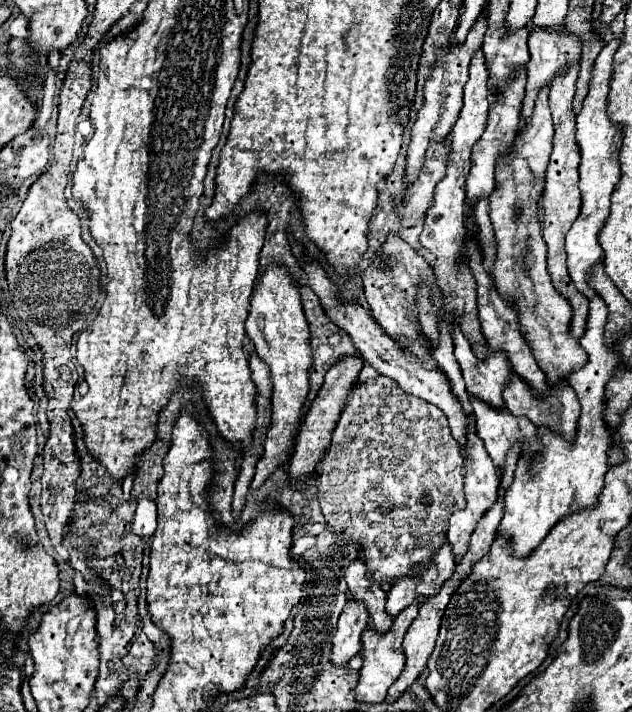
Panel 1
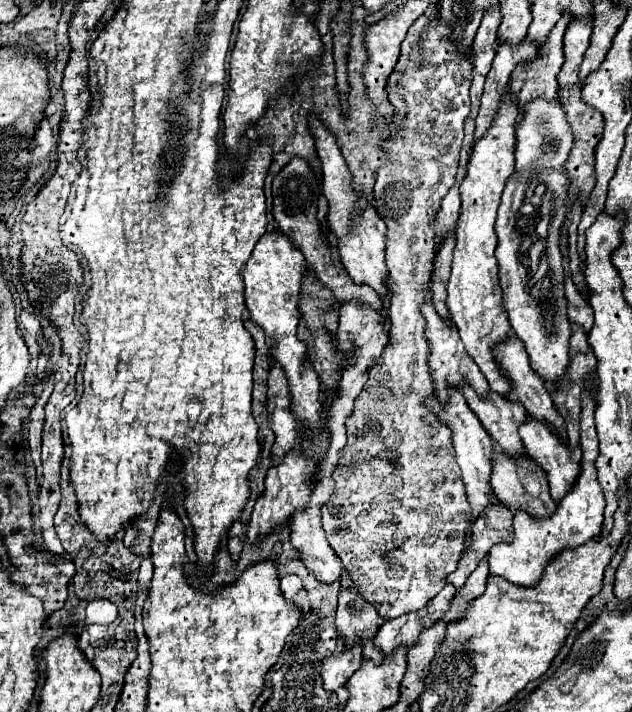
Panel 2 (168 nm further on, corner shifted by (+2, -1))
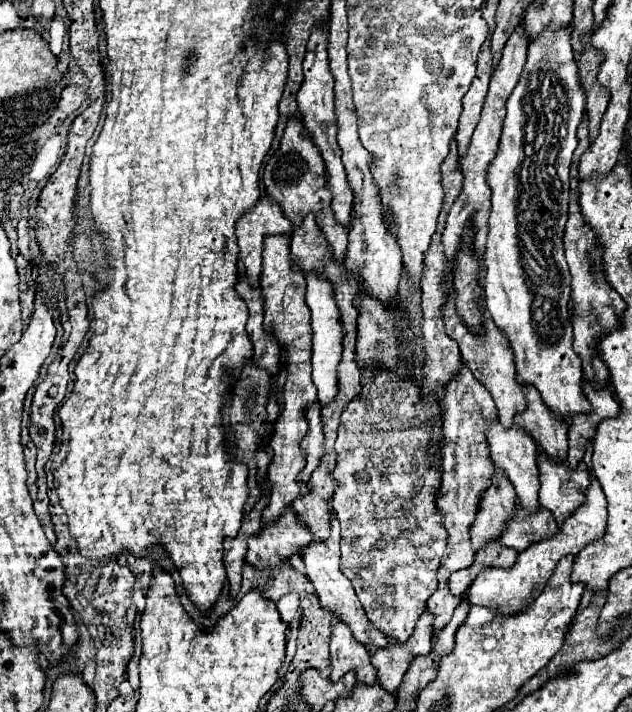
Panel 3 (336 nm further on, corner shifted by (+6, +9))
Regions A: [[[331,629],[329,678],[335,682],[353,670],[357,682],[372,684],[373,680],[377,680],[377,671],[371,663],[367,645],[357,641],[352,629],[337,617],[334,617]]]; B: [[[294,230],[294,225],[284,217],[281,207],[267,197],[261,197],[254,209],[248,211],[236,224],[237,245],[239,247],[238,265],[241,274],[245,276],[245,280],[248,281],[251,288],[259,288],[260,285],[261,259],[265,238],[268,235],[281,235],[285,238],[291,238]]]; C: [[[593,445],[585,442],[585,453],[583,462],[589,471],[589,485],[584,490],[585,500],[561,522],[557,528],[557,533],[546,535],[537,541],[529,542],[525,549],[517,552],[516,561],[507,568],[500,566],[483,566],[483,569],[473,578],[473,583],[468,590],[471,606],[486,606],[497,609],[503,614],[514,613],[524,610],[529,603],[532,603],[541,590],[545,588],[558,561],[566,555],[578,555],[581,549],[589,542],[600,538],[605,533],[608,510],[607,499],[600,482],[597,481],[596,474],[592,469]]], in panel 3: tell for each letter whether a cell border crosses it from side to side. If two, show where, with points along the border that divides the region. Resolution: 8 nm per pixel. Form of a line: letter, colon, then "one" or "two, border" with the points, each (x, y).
A: one
B: one
C: one

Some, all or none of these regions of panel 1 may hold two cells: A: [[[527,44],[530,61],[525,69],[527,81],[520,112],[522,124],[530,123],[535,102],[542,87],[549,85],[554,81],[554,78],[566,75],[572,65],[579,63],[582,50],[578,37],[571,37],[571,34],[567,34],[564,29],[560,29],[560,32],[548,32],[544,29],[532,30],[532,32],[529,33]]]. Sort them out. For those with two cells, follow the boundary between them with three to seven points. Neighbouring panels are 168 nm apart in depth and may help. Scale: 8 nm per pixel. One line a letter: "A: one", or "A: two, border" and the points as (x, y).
A: one

